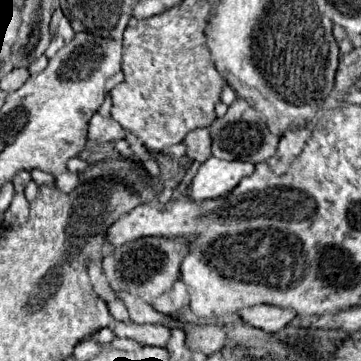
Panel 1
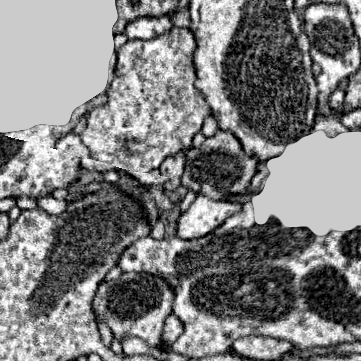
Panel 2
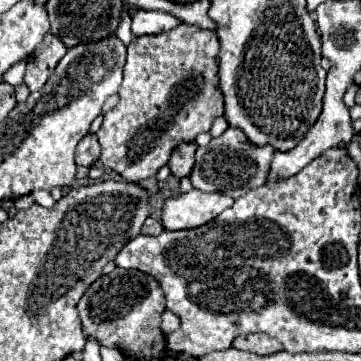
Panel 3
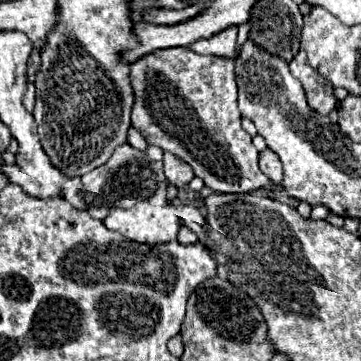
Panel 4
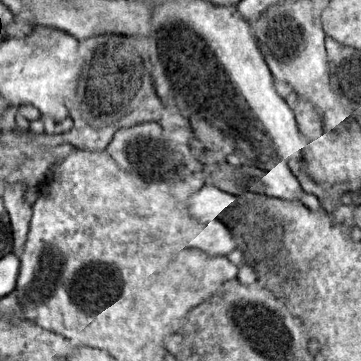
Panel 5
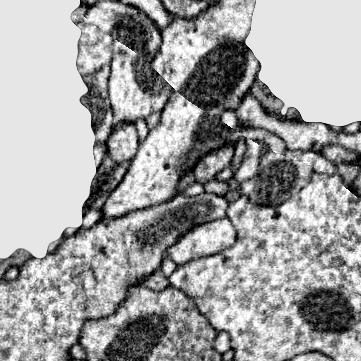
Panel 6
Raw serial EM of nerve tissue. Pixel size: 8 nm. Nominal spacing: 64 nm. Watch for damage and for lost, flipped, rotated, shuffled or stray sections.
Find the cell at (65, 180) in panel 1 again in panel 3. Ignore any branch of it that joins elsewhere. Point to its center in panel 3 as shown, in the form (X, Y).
(42, 198)

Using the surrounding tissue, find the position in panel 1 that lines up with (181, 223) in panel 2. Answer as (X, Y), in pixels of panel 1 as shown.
(193, 184)

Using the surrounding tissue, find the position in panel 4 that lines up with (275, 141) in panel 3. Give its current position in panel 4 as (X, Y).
(87, 170)

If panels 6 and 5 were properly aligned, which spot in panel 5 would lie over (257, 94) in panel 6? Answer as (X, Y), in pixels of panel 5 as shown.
(140, 83)

